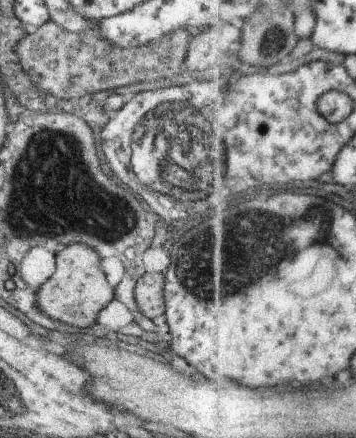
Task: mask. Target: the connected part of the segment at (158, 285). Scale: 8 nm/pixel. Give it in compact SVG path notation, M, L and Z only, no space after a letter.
M144 273L135 286L135 301L139 311L151 321L164 314L164 276Z

